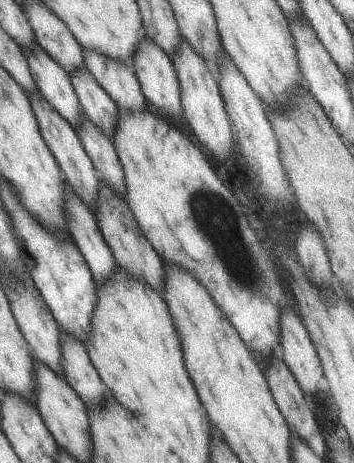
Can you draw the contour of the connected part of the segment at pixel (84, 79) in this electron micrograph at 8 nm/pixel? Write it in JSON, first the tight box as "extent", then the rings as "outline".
{"extent":[71,68,120,137],"outline":[[[86,68],[77,69],[71,73],[71,84],[82,113],[112,137],[120,111],[111,95],[102,89],[99,81],[96,81]]]}

